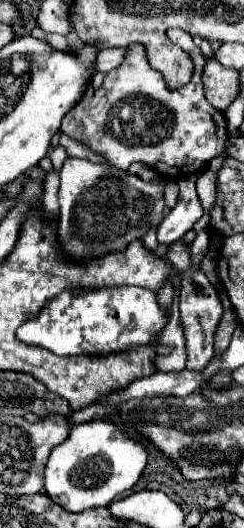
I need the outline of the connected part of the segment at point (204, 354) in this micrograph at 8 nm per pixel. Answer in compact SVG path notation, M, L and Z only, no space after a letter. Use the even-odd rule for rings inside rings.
M183 242L171 244L169 250L167 250L167 258L179 272L183 272L183 288L181 288L181 296L179 296L179 310L181 310L181 322L183 322L183 330L185 330L187 368L189 370L201 370L201 368L205 368L205 364L213 356L213 336L215 336L215 328L217 328L221 314L223 314L219 294L201 270L191 270L187 244L183 244Z

